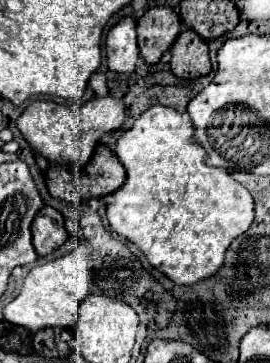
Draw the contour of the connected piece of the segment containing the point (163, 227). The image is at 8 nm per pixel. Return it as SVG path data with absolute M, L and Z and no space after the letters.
M151 106L147 108L133 124L133 128L129 128L115 144L115 156L119 156L119 162L125 166L125 172L127 172L127 180L123 184L123 188L119 188L119 192L111 192L111 196L107 196L107 220L111 224L111 228L125 236L127 240L131 240L133 244L139 246L139 250L147 256L149 264L155 266L159 272L163 272L167 278L171 278L175 284L195 284L199 282L201 278L209 278L211 274L215 274L215 270L223 264L223 256L225 256L225 250L227 246L231 244L233 238L237 238L239 234L243 234L251 222L253 222L253 198L249 194L249 190L239 184L237 180L233 180L227 170L223 168L215 168L215 166L209 166L205 160L207 160L207 152L205 148L193 140L193 132L195 128L191 128L191 118L187 112L177 112L175 108L169 108L169 106Z

